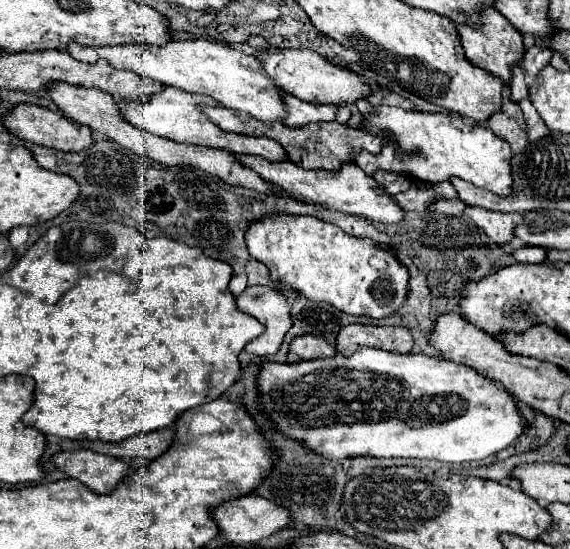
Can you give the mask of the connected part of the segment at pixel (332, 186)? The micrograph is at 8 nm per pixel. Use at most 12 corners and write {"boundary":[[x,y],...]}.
{"boundary":[[238,156],[290,196],[398,224],[406,212],[356,164],[336,172]]}

